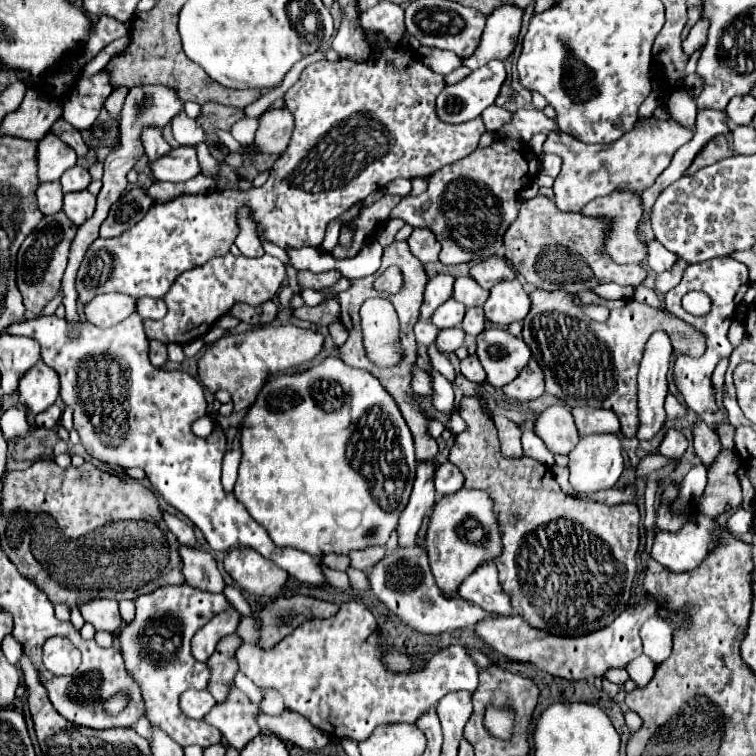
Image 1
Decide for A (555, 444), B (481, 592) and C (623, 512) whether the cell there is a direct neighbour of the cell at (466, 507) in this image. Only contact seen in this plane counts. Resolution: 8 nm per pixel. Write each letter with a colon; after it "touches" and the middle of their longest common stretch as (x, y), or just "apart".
A: apart
B: touches (471, 573)
C: touches (494, 515)

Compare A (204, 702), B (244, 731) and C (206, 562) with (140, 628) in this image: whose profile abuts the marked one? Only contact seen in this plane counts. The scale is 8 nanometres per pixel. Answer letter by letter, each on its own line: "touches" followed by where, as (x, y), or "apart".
A: touches (182, 710)
B: touches (213, 726)
C: touches (202, 590)

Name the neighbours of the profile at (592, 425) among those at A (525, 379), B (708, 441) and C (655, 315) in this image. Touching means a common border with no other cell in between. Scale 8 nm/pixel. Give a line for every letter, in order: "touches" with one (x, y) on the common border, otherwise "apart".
A: apart
B: apart
C: touches (601, 407)

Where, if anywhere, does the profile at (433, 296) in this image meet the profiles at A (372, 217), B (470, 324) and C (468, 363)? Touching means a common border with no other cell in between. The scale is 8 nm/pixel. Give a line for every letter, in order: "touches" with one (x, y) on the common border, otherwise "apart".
A: apart
B: apart
C: apart

